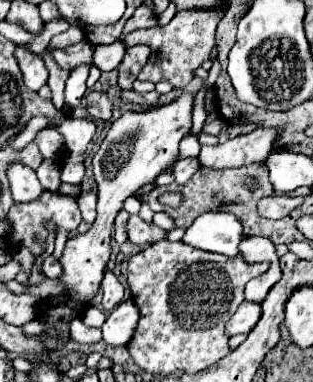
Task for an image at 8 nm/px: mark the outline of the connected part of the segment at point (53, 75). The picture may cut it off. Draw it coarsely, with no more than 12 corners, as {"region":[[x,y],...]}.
{"region":[[48,54],[42,59],[49,73],[47,85],[57,109],[65,103],[65,82],[70,72]]}

